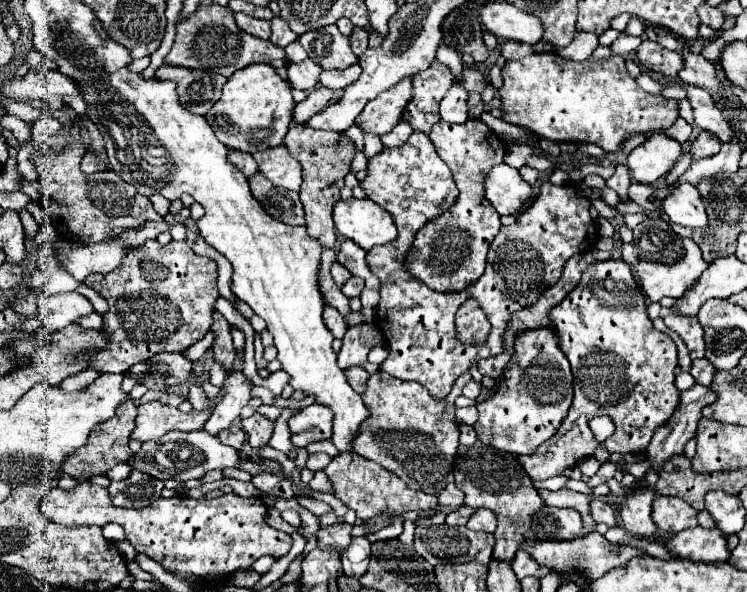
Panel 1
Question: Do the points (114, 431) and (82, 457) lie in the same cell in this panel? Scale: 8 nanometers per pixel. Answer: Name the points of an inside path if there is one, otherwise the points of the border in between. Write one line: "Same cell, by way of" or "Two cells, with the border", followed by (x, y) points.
Same cell, by way of (100, 448)

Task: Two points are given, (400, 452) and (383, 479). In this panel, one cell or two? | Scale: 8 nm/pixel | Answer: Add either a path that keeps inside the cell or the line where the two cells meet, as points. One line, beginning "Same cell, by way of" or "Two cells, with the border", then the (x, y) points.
Two cells, with the border (369, 460), (380, 464), (385, 470), (389, 470), (389, 472), (399, 476), (403, 482), (407, 483), (409, 488), (417, 492), (437, 495)

